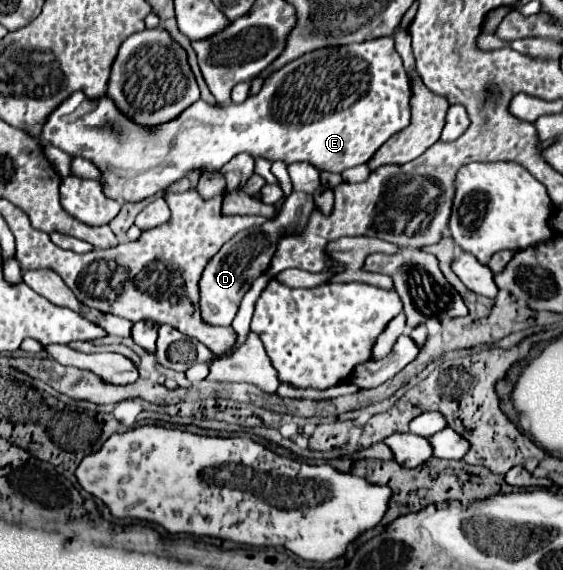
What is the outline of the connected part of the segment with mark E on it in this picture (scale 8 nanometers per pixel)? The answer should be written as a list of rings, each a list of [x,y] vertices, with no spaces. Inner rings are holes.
[[[385,36],[361,44],[327,46],[303,54],[301,58],[295,58],[293,62],[271,72],[265,78],[259,94],[249,96],[245,102],[219,108],[199,100],[189,106],[179,116],[179,120],[167,122],[157,128],[141,128],[133,124],[117,110],[113,100],[107,96],[87,100],[85,94],[73,92],[65,102],[61,102],[61,106],[57,106],[49,114],[49,120],[45,120],[37,140],[41,146],[51,144],[71,156],[91,160],[103,172],[109,198],[137,202],[161,192],[171,182],[185,178],[185,172],[191,168],[205,166],[207,172],[217,172],[239,152],[247,152],[253,158],[265,158],[271,162],[309,162],[327,172],[343,172],[357,164],[367,164],[393,134],[409,126],[409,100],[409,78],[403,70],[399,54],[393,48],[393,38]]]

